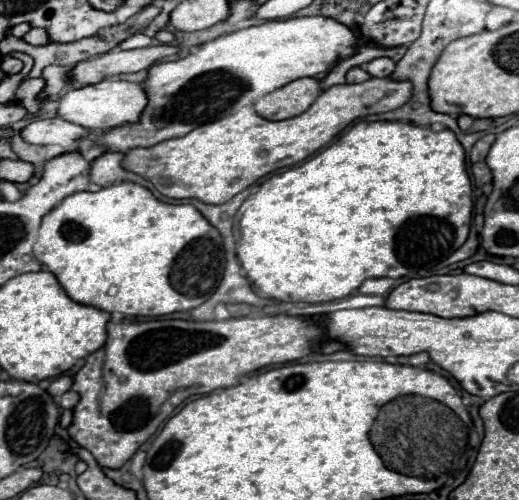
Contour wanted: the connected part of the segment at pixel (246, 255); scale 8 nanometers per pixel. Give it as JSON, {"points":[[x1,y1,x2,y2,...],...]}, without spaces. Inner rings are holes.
{"points":[[357,122,349,132,345,132,335,144,321,150,317,156,309,158,307,162,289,168,281,174,273,174,269,180,265,180,257,194,251,194,241,208,235,214,233,224,233,236,237,244,237,258,241,266,247,272,247,280,253,288,253,292,261,298,273,298,281,302,331,302,341,300,353,292,359,290,359,286,367,278,425,278,433,276,435,268,447,260,455,250,463,246,463,242,469,236,471,226,471,210,473,210,473,198,471,198,471,182,465,170,465,150,457,142,455,134,451,130,433,132,431,128,413,126,407,122]]}

